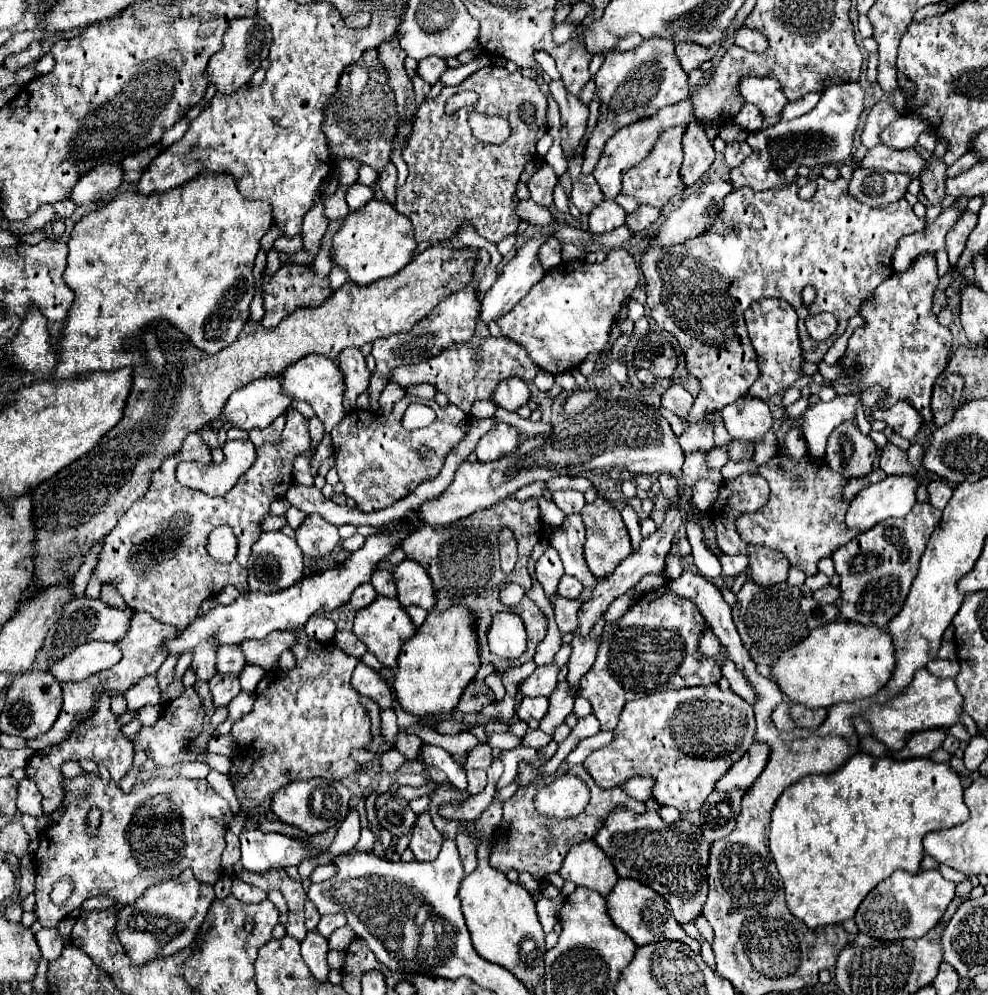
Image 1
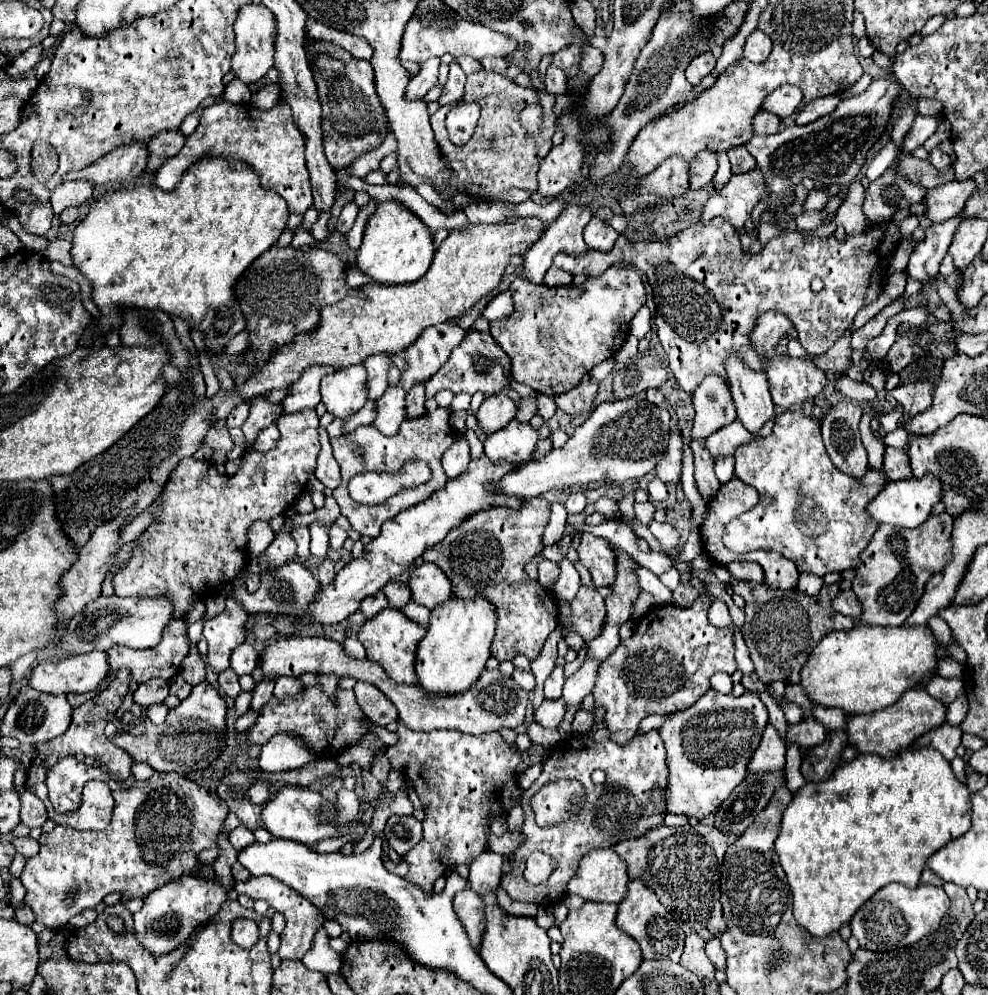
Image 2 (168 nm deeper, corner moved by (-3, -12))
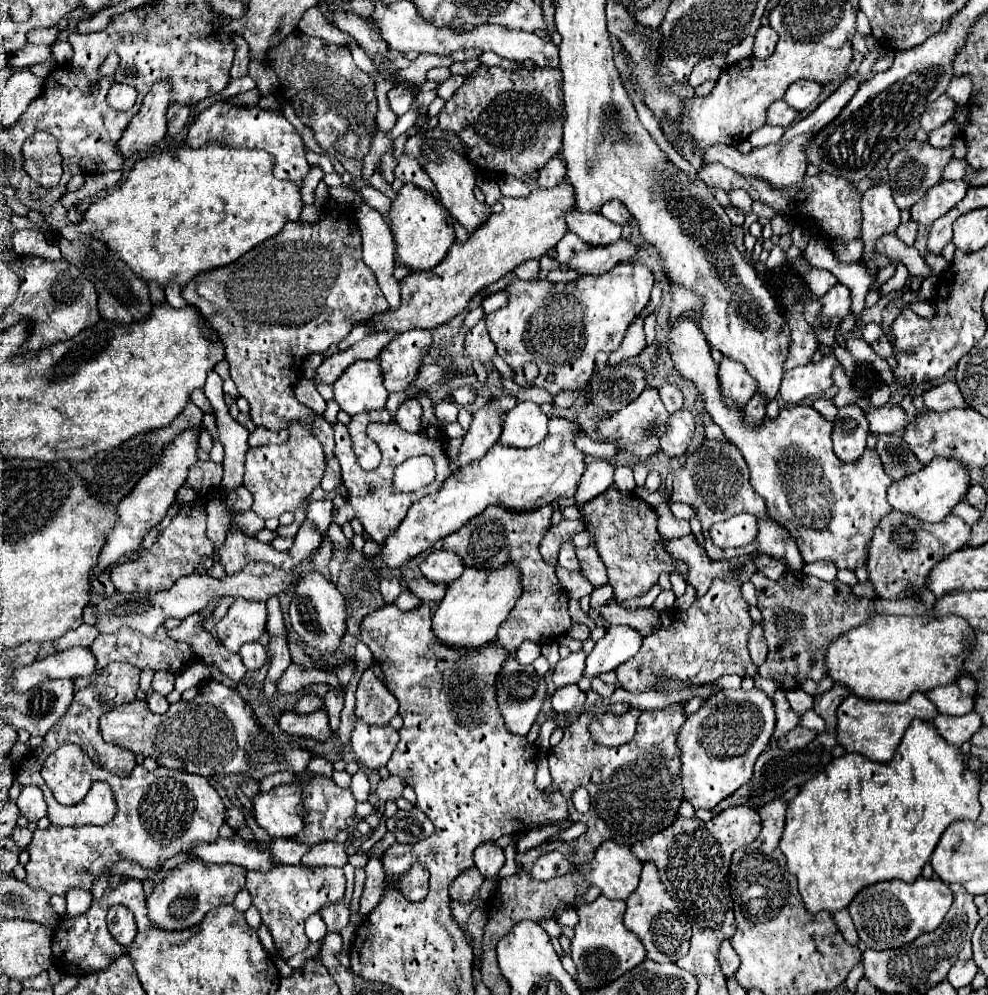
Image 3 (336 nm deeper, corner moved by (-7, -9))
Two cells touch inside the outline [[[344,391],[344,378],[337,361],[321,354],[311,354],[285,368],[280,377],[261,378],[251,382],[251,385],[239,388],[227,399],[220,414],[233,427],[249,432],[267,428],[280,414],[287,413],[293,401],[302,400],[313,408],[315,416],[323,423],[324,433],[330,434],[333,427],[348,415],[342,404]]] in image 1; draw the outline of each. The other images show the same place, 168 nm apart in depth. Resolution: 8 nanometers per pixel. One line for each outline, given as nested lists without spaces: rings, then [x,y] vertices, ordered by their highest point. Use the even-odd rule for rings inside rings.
[[[311,354],[285,368],[280,375],[281,391],[292,401],[302,400],[315,411],[315,416],[323,423],[324,433],[330,434],[333,427],[341,422],[348,411],[343,407],[344,378],[337,361],[321,354]]]
[[[280,377],[261,378],[233,392],[220,414],[233,427],[249,432],[270,426],[292,403],[281,391]]]

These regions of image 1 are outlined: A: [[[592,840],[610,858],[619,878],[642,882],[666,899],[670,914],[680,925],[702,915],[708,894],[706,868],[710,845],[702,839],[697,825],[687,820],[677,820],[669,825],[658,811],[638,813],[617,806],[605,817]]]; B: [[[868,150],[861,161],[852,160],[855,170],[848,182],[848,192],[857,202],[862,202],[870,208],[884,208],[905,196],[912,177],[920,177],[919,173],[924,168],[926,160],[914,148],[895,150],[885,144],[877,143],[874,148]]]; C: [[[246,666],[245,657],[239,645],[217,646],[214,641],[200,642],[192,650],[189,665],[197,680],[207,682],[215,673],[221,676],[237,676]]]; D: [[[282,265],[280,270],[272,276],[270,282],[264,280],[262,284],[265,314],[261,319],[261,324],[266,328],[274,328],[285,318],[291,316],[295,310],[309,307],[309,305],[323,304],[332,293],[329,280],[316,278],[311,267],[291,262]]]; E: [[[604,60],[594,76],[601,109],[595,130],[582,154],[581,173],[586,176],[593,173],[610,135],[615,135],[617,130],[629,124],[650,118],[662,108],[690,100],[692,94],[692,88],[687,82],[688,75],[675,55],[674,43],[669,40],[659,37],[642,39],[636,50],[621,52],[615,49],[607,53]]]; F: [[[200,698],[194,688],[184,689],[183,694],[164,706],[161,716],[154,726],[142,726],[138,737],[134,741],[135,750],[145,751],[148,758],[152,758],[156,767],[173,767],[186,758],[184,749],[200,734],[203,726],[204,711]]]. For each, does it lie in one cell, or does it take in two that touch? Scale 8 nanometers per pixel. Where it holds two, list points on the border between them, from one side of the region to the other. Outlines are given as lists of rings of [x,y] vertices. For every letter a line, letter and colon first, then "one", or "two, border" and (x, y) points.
A: one
B: two, border (855, 168), (886, 169), (893, 172), (909, 173), (912, 176)
C: two, border (217, 646), (215, 651), (215, 669), (217, 672)
D: one
E: one
F: one

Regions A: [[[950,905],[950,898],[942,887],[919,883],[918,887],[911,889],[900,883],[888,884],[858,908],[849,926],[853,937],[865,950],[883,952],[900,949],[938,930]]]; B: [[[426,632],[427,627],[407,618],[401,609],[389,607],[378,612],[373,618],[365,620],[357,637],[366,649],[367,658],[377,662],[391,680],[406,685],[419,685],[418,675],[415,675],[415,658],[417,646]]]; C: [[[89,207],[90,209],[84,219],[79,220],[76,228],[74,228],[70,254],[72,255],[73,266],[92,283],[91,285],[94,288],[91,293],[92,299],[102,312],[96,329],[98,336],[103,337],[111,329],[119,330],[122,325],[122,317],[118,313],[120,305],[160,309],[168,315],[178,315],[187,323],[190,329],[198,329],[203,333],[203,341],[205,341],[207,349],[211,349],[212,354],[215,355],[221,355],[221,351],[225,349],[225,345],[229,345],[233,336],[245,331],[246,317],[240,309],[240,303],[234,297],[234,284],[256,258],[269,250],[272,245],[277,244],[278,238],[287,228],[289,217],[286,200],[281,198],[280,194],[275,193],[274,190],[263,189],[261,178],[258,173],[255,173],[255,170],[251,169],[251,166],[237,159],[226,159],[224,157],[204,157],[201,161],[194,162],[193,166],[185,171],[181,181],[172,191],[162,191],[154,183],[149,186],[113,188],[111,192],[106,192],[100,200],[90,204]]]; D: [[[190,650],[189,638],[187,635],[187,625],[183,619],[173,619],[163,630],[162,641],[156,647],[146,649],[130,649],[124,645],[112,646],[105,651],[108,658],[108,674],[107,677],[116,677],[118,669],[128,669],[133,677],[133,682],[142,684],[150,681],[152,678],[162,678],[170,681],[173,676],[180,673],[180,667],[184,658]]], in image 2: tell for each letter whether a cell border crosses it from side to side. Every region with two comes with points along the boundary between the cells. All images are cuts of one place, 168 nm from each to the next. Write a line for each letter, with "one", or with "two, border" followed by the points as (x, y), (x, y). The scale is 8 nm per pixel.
A: one
B: one
C: one
D: one

